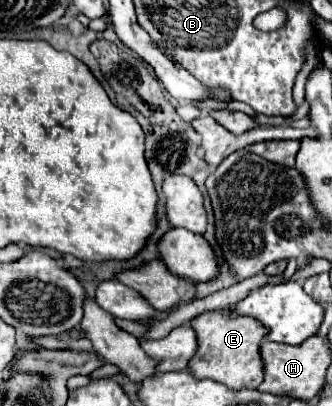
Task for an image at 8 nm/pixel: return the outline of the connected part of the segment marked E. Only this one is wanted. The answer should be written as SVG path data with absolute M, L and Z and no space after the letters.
M225 310L203 312L191 320L197 334L197 352L189 360L187 370L195 378L211 378L231 390L257 388L263 380L263 364L259 358L259 344L265 338L265 328L253 318L231 318Z

